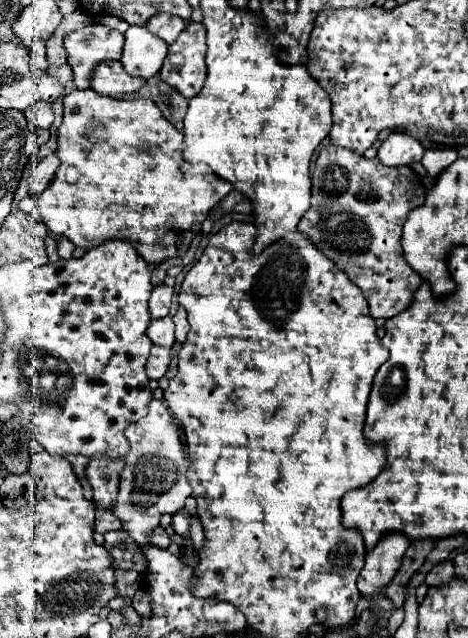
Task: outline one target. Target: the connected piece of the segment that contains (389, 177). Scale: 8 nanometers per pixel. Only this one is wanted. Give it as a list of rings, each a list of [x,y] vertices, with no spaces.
[[[336,145],[320,149],[312,175],[312,205],[298,229],[326,249],[324,255],[362,289],[374,319],[406,309],[422,283],[402,255],[400,233],[408,211],[422,205],[424,195],[426,187],[410,167],[384,167],[376,157],[366,159]]]

